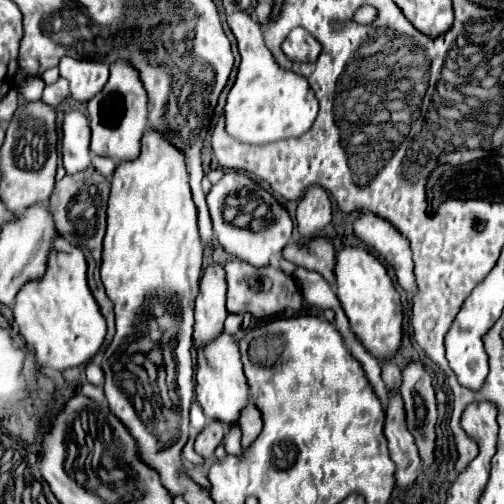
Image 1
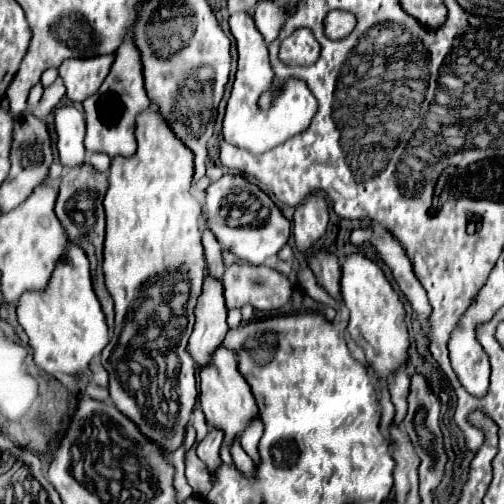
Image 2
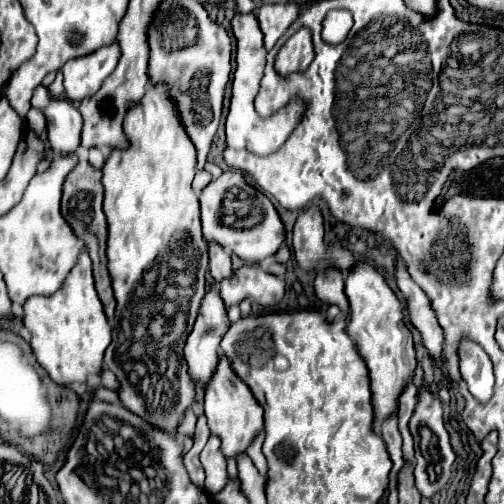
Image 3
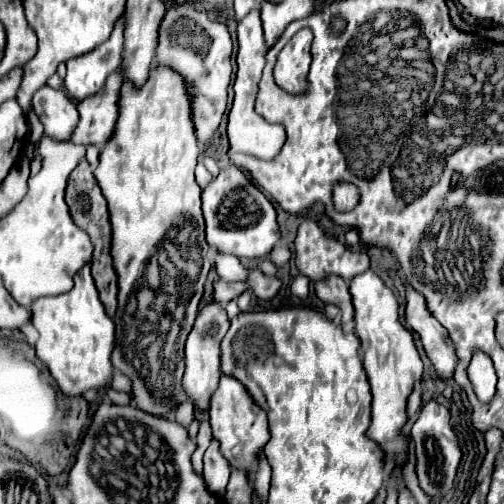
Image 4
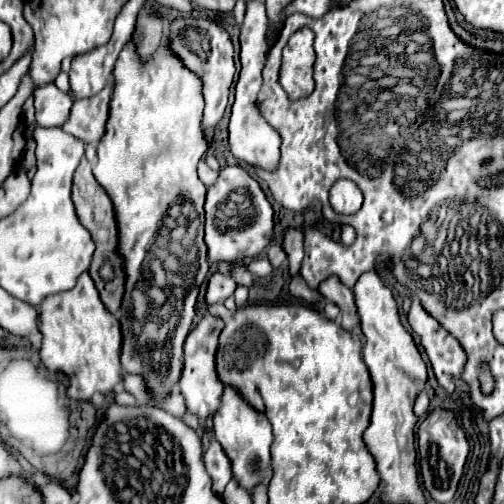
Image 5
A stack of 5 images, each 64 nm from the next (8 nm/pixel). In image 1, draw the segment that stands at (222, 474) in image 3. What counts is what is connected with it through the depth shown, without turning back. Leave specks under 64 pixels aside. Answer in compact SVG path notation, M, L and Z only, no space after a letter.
M216 420L210 422L204 428L204 432L198 434L198 438L196 438L196 444L194 444L196 454L200 454L206 462L212 462L214 460L214 450L222 442L222 438L224 438L224 426Z

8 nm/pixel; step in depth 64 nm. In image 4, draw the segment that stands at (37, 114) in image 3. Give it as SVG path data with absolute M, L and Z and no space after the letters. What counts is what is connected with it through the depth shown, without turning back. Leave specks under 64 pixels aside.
M34 112L30 116L27 116L27 124L30 142L37 143L44 133L44 127Z

